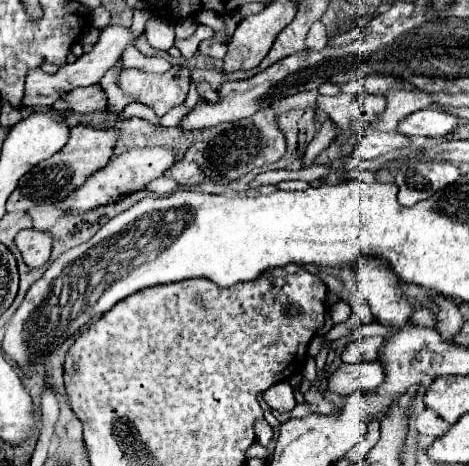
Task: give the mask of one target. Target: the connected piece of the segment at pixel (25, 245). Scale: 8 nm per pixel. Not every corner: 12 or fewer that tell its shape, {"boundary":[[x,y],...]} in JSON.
{"boundary":[[34,228],[16,234],[16,246],[30,268],[52,254],[52,234]]}

